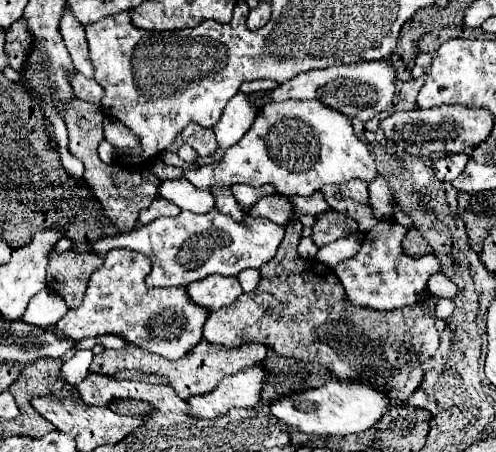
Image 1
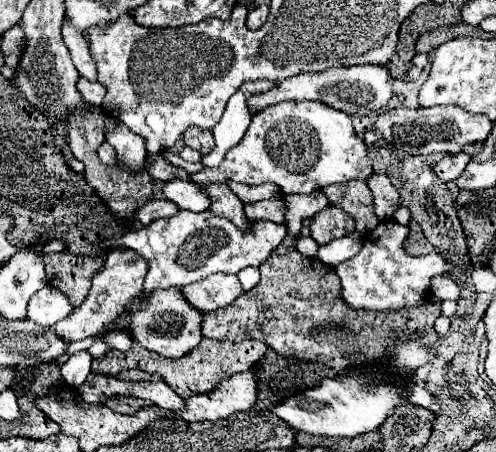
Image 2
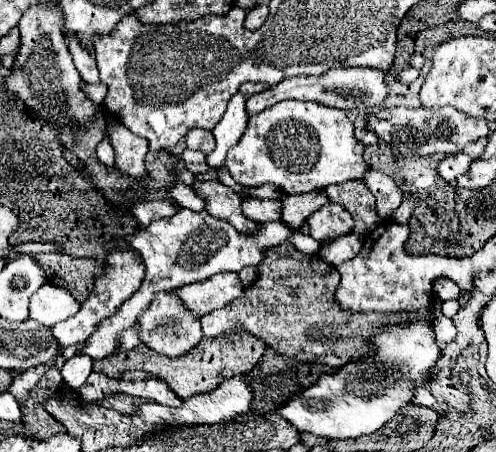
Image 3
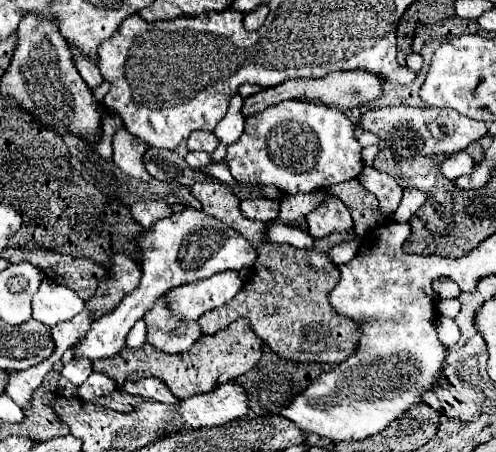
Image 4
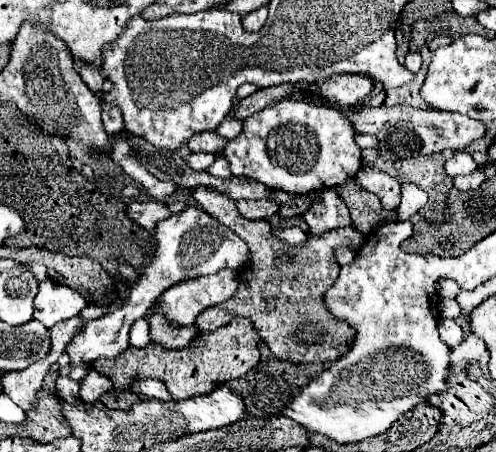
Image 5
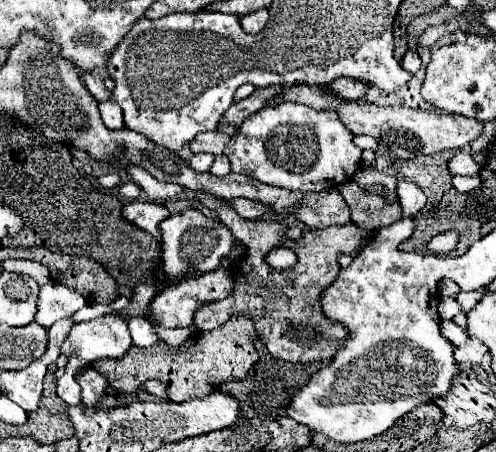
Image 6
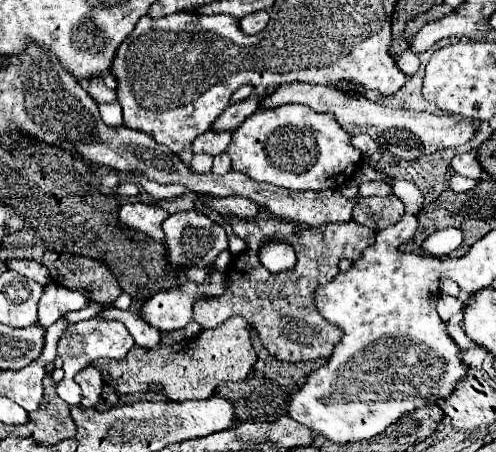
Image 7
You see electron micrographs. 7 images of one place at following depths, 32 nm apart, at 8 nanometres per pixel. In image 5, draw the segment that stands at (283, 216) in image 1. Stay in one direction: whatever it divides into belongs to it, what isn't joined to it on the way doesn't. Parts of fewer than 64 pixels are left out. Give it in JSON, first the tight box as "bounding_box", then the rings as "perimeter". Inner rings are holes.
{"bounding_box":[236,200,278,220],"perimeter":[[[236,200],[236,208],[248,220],[264,220],[278,212],[270,200]]]}

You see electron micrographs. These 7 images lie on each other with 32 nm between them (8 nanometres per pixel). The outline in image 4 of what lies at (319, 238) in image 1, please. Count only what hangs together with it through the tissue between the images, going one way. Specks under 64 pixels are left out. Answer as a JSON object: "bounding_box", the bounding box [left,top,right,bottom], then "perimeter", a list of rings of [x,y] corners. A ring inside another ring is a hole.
{"bounding_box":[306,192,352,238],"perimeter":[[[326,192],[324,202],[318,204],[308,216],[306,224],[310,228],[312,238],[322,238],[328,236],[330,232],[344,232],[352,228],[352,218],[348,208],[330,192]]]}

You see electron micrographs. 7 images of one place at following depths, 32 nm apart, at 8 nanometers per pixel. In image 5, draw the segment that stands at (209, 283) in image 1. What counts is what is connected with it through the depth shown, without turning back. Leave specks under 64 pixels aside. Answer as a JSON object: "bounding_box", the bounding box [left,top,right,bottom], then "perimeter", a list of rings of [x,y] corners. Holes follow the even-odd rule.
{"bounding_box":[154,268,238,326],"perimeter":[[[224,268],[212,276],[200,276],[196,280],[184,280],[172,288],[168,288],[154,304],[156,310],[164,312],[162,316],[168,320],[168,324],[180,324],[180,326],[190,326],[196,322],[196,316],[212,306],[212,304],[220,304],[224,300],[228,300],[238,288],[238,280],[236,280],[236,270],[232,272],[230,268]]]}

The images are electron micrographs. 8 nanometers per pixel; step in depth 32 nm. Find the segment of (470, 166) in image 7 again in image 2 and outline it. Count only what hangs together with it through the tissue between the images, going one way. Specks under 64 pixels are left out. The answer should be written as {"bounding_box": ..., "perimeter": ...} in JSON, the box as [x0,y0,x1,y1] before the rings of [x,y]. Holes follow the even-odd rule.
{"bounding_box":[436,152,470,182],"perimeter":[[[458,152],[456,156],[444,156],[438,164],[436,164],[436,174],[444,180],[444,182],[450,182],[450,180],[456,180],[468,166],[470,162],[470,156],[464,154],[464,152]]]}

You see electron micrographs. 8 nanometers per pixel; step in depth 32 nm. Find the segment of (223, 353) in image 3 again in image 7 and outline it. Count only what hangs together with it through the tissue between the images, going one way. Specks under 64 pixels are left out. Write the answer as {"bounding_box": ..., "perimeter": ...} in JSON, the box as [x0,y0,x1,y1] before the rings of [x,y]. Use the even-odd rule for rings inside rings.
{"bounding_box":[94,318,256,402],"perimeter":[[[229,318],[214,330],[204,330],[198,338],[182,340],[174,346],[140,348],[134,346],[122,360],[96,360],[94,368],[102,374],[104,384],[112,386],[118,394],[142,394],[154,392],[154,386],[162,386],[162,394],[168,400],[184,402],[196,398],[210,398],[224,382],[242,382],[256,364],[256,352],[250,340],[252,325],[244,318]]]}

